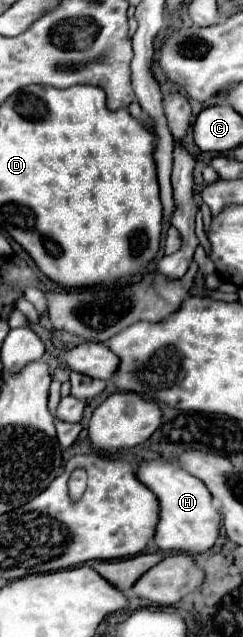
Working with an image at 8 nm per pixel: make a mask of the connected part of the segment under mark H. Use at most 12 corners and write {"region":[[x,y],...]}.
{"region":[[167,459],[137,463],[159,499],[161,551],[203,553],[219,535],[207,487]]}

